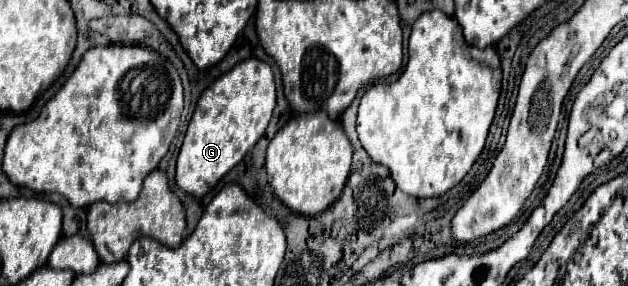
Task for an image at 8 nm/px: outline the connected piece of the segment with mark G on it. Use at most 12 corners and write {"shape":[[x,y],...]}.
{"shape":[[247,58],[199,98],[177,184],[205,196],[263,136],[271,66]]}

